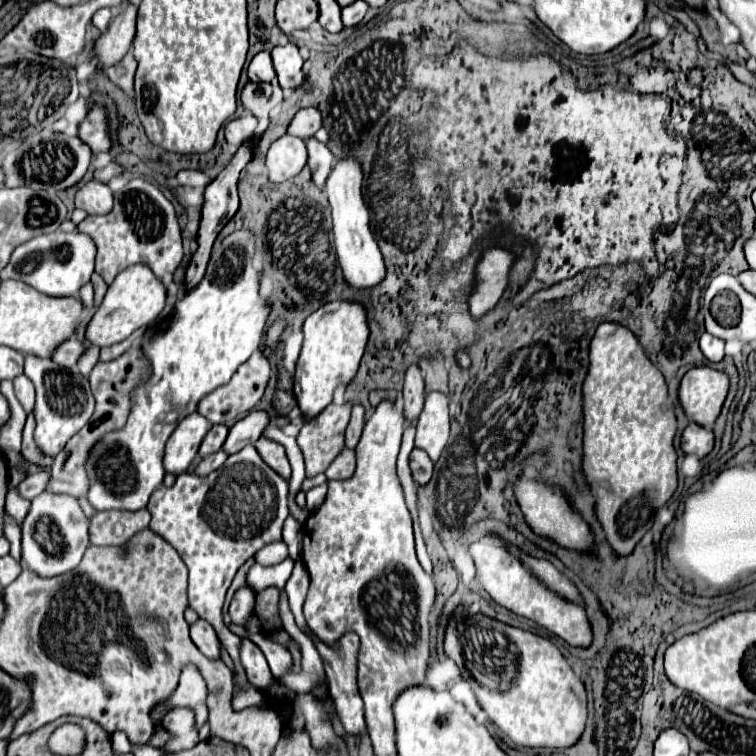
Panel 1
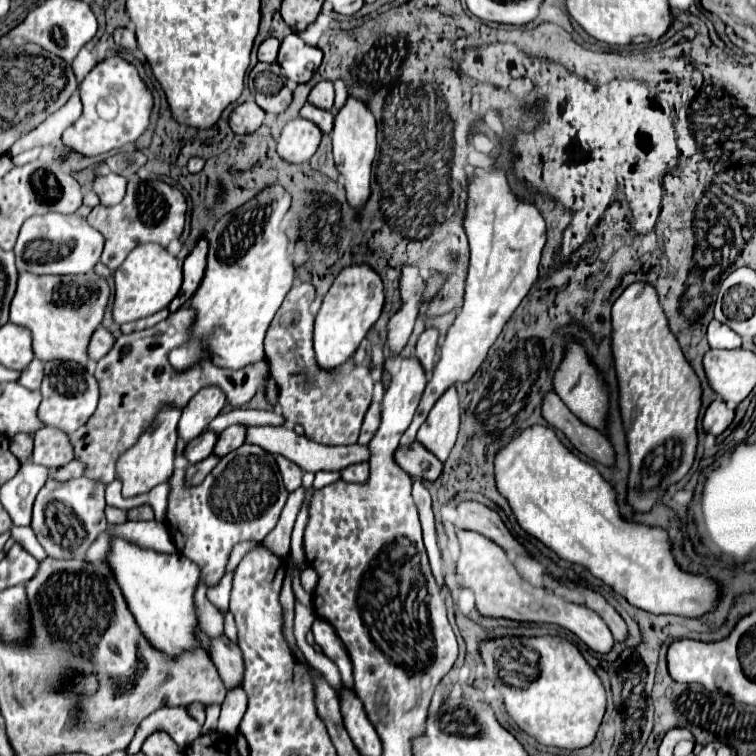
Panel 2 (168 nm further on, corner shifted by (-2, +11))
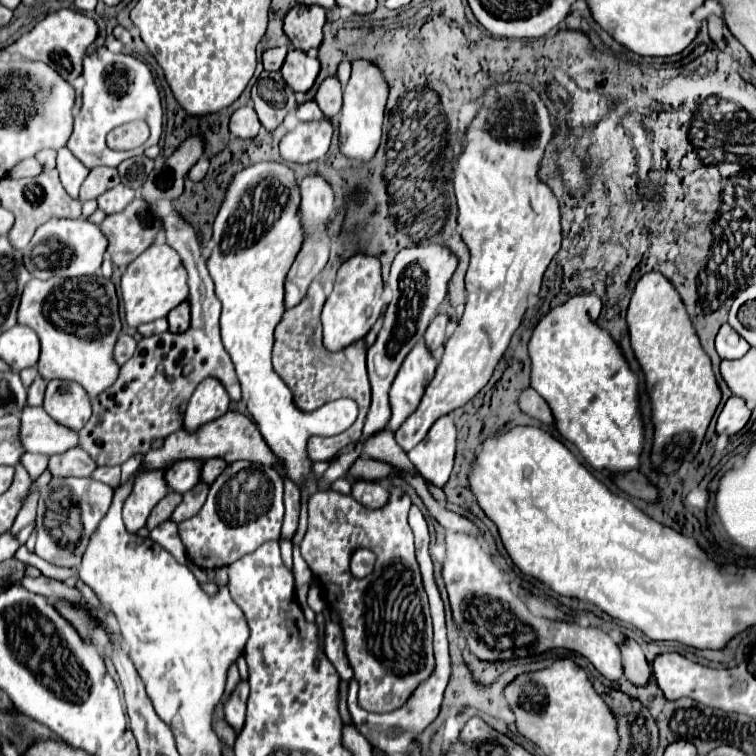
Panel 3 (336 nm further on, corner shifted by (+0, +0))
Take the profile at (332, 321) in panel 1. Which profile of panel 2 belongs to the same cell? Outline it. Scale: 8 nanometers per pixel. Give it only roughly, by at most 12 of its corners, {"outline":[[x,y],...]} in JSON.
{"outline":[[368,264],[342,268],[316,314],[326,370],[356,352],[384,304]]}

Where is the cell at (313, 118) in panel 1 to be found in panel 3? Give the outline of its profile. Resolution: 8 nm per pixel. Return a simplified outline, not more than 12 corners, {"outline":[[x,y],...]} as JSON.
{"outline":[[336,77],[318,87],[314,101],[332,119],[342,107],[342,87]]}

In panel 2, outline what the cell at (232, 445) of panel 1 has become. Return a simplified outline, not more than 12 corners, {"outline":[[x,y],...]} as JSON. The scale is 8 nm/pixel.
{"outline":[[246,426],[226,428],[214,446],[218,458],[244,444]]}

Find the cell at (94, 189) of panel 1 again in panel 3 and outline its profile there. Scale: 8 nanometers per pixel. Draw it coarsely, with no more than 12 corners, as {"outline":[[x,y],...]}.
{"outline":[[116,185],[98,197],[98,207],[110,215],[120,213],[134,189]]}

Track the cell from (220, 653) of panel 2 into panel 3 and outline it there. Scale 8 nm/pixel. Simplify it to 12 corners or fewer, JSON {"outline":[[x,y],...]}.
{"outline":[[240,679],[224,701],[226,721],[240,733],[246,717],[248,681]]}

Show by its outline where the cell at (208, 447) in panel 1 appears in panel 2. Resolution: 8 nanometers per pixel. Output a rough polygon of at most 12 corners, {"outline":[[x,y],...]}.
{"outline":[[204,432],[186,446],[186,460],[198,464],[212,454],[216,436]]}

